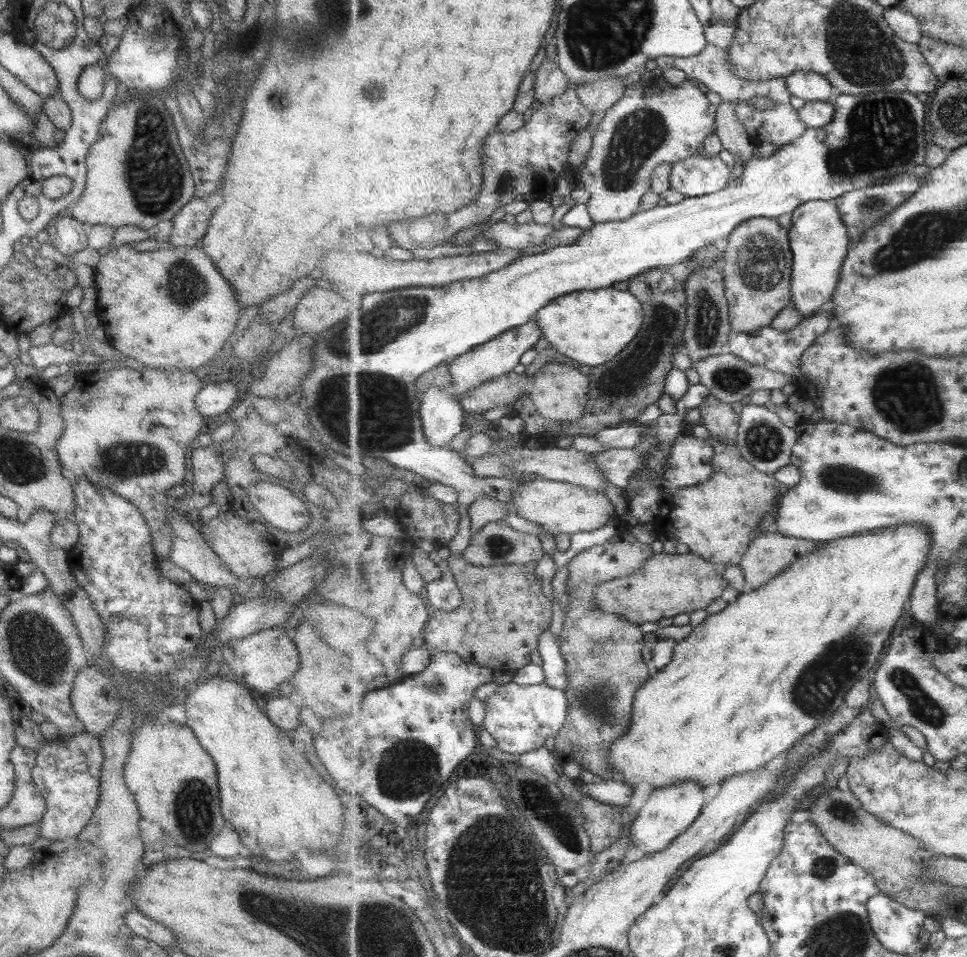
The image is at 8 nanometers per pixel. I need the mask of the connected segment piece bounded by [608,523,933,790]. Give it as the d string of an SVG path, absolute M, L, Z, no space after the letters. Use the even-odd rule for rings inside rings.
M907 523L889 527L879 531L865 532L857 536L827 541L821 549L809 553L805 558L797 559L780 575L769 581L763 587L754 589L750 593L741 593L734 603L729 604L725 611L709 614L703 624L694 627L693 632L675 647L673 660L641 686L633 702L633 718L631 728L625 736L613 742L608 761L613 765L615 773L623 773L625 781L633 787L639 786L642 781L652 788L660 789L670 787L685 781L695 781L701 787L723 784L727 779L759 771L770 765L777 764L783 753L791 750L795 742L800 741L805 734L813 730L813 726L823 718L833 716L833 713L846 706L846 696L849 690L867 677L867 674L877 666L885 650L885 642L891 638L893 628L897 626L899 618L903 616L905 602L913 592L917 582L917 574L928 564L929 550L933 546L933 537L929 527L921 523ZM809 668L821 668L817 674L809 674Z

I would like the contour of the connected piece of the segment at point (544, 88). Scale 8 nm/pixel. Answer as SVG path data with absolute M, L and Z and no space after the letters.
M544 59L535 76L535 99L543 105L561 96L569 86L569 77L557 60Z

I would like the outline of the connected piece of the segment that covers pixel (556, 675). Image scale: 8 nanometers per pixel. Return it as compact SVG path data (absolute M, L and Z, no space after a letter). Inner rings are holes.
M543 632L540 636L538 652L542 658L543 671L545 671L545 683L549 686L564 690L567 686L567 661L561 652L560 643L557 643L553 632Z

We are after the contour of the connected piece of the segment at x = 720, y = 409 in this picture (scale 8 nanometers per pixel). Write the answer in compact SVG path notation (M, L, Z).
M710 394L699 409L702 414L702 424L710 430L712 438L725 440L725 444L737 445L740 414L733 410L731 404L718 400Z

